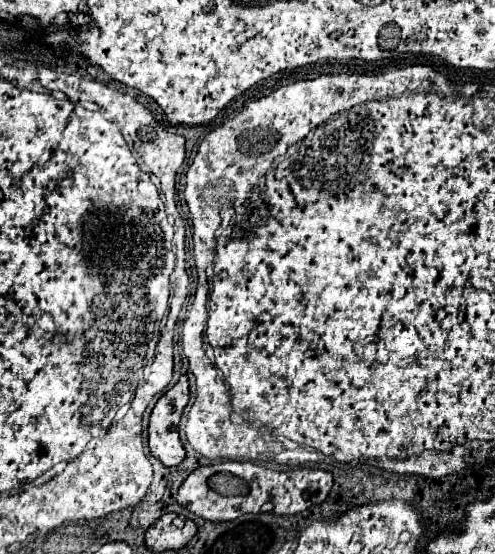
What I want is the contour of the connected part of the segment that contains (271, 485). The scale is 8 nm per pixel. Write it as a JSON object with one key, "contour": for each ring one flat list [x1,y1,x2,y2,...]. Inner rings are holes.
{"contour":[[223,461,195,469,181,485,177,501,205,521,233,521,245,513,259,513,265,503,273,503,277,515,295,515,325,501,333,485,333,477,321,469,271,471,253,463]]}

